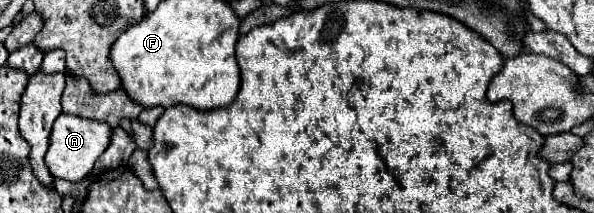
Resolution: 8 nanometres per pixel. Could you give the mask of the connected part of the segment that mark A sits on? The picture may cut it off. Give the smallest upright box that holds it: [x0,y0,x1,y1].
[45,112,111,180]

